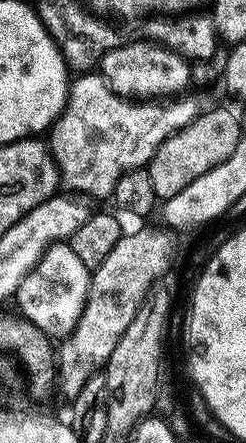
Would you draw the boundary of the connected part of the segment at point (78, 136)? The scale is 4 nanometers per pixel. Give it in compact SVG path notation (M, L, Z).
M85 71L78 77L81 78L78 81L76 78L69 86L69 98L65 109L53 122L47 143L61 171L62 182L66 186L69 184L74 194L86 195L91 199L112 198L115 183L119 183L119 175L148 166L159 143L163 143L163 139L167 139L175 131L187 127L187 123L194 121L203 111L203 104L201 105L197 97L177 95L172 99L130 99L121 97L114 91L100 72Z

